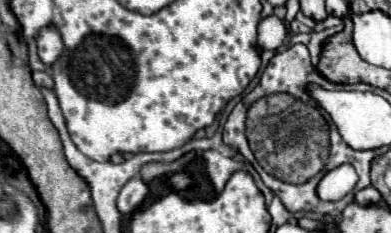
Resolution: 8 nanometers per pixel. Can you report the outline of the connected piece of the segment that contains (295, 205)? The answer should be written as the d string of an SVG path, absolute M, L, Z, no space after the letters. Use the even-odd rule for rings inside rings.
M259 174L265 182L265 186L269 186L283 202L283 206L289 212L299 212L299 210L309 210L309 212L319 212L319 214L331 214L331 216L339 216L343 212L343 208L353 202L353 192L339 200L339 202L321 202L315 194L315 186L319 182L319 176L311 178L311 182L303 182L299 186L291 186L289 182L279 182L279 178L271 178L271 174Z

